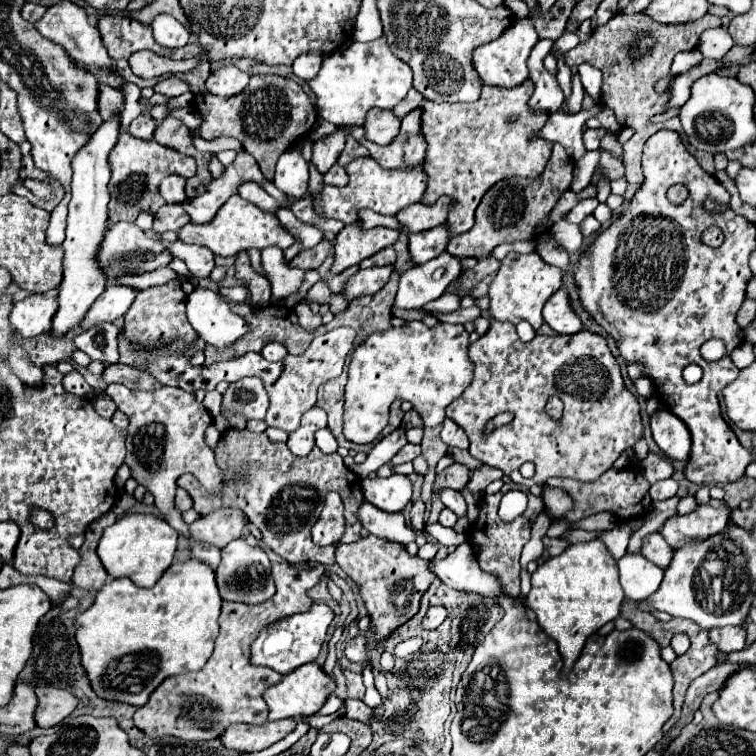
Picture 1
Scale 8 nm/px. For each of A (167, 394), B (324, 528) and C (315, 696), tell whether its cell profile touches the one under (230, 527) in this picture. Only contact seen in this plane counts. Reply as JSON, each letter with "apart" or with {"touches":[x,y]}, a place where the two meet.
{"A":{"touches":[189,531]},"B":"apart","C":"apart"}

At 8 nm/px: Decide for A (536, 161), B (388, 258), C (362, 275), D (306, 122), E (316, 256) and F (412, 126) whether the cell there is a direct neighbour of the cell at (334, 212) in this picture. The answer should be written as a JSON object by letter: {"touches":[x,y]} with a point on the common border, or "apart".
{"A":{"touches":[427,182]},"B":"apart","C":"apart","D":"apart","E":"apart","F":{"touches":[394,167]}}

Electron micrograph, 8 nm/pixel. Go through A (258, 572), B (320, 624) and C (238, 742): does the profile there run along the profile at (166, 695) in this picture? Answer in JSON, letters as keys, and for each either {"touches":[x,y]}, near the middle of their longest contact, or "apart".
{"A":{"touches":[262,601]},"B":{"touches":[264,628]},"C":{"touches":[243,722]}}

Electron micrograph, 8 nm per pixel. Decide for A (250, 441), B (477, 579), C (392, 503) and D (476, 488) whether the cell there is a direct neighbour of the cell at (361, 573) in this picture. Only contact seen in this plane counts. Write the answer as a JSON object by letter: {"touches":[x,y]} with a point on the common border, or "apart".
{"A":{"touches":[342,543]},"B":{"touches":[431,570]},"C":"apart","D":"apart"}

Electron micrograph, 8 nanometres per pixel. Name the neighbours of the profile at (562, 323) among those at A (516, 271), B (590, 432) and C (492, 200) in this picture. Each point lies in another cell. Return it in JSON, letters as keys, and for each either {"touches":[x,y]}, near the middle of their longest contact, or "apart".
{"A":{"touches":[546,302]},"B":{"touches":[570,334]},"C":"apart"}

